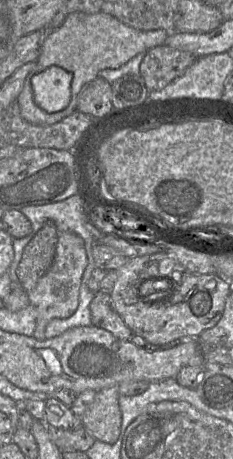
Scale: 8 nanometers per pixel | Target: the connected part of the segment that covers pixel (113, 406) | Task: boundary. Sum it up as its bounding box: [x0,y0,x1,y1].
[81,386,122,443]

